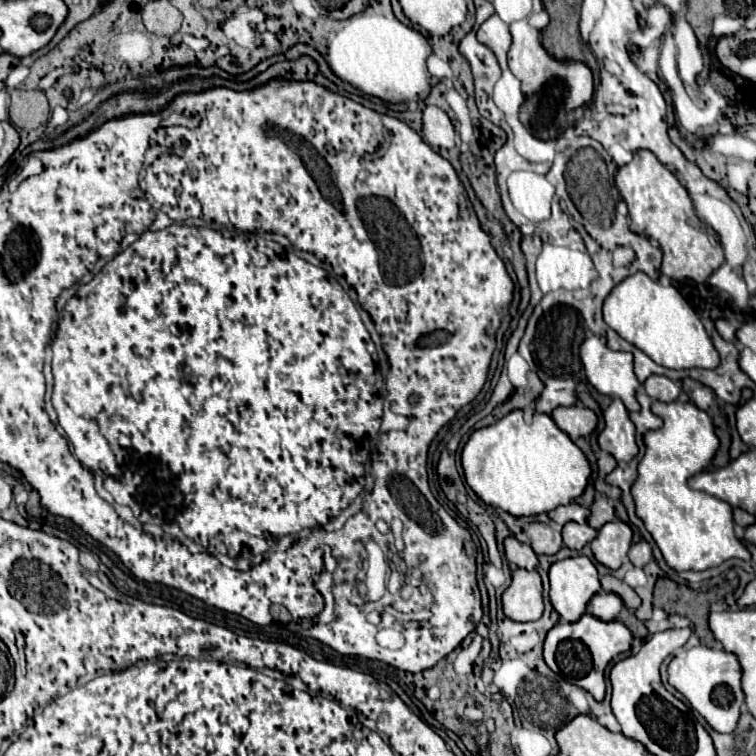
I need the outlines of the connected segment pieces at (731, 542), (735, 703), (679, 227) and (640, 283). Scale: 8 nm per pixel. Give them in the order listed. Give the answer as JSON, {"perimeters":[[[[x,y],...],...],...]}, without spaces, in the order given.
{"perimeters":[[[[653,401],[651,411],[663,419],[663,427],[645,433],[645,455],[639,461],[639,475],[631,487],[637,517],[655,539],[669,567],[677,571],[703,571],[737,557],[751,559],[751,553],[733,533],[731,505],[703,491],[689,489],[687,481],[713,459],[719,439],[705,411],[695,403]]],[[[705,645],[681,649],[669,663],[667,673],[669,685],[673,685],[717,733],[735,731],[740,710],[745,705],[745,695],[741,689],[741,665],[733,653],[727,653],[723,649],[711,649]]],[[[635,151],[631,163],[619,167],[615,175],[615,185],[629,207],[631,229],[639,235],[655,239],[661,245],[663,275],[675,281],[693,279],[703,283],[725,261],[719,235],[695,215],[693,201],[687,195],[687,189],[671,171],[665,169],[665,165],[657,161],[657,157],[651,151]]],[[[641,271],[625,277],[619,285],[613,287],[603,303],[603,319],[625,341],[633,343],[663,367],[715,369],[719,365],[719,353],[715,351],[703,323],[697,319],[691,305],[673,285],[659,285]]]]}

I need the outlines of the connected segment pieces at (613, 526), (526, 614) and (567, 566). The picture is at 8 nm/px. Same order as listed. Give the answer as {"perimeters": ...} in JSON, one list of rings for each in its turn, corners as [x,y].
{"perimeters":[[[[616,518],[599,529],[599,535],[591,541],[591,551],[601,565],[619,569],[631,547],[632,537],[631,527]]],[[[517,569],[513,583],[503,593],[503,613],[519,623],[537,621],[543,613],[541,577],[537,571]]],[[[569,557],[549,569],[551,603],[565,621],[579,621],[587,603],[601,591],[595,565],[587,557]]]]}

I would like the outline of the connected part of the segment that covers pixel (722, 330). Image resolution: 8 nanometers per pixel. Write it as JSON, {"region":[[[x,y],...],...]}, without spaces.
{"region":[[[717,319],[715,321],[715,329],[719,331],[719,335],[725,339],[725,341],[729,341],[729,343],[735,343],[735,327],[731,327],[725,319]]]}

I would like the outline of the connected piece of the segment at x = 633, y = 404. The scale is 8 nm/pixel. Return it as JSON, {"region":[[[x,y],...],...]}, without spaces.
{"region":[[[589,337],[581,345],[581,361],[587,373],[589,383],[603,395],[619,397],[627,411],[639,411],[639,403],[635,399],[635,389],[639,387],[639,381],[633,373],[633,355],[625,351],[613,351],[607,347],[607,343],[601,337]]]}

